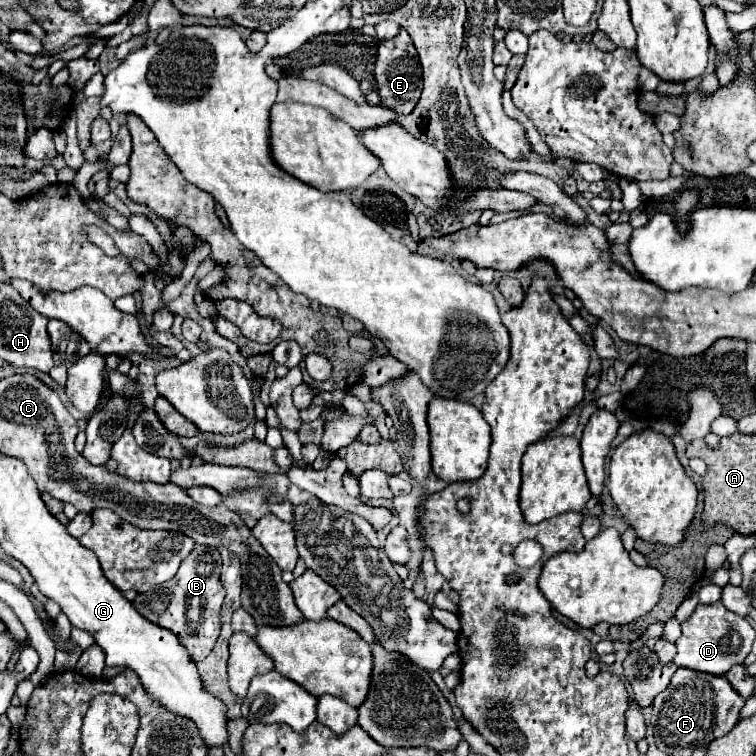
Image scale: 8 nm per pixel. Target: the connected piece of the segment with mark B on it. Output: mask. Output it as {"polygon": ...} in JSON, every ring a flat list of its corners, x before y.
{"polygon":[[195,546,193,552,181,562,179,572,167,584,159,584,147,594,137,594,133,606,153,624,171,630,189,652,193,662,201,662,213,650,221,632,221,604,225,588,221,586,221,554,213,546]]}

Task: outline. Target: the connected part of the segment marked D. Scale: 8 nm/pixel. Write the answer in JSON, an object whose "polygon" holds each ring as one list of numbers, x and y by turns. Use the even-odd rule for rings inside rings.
{"polygon":[[721,602,697,606,691,618,681,624,681,630,683,630,681,638,675,642,677,646,675,664,679,668,689,668,713,676,723,676,731,666,743,664,755,638,755,630,751,628,751,624,745,618,727,610]]}

